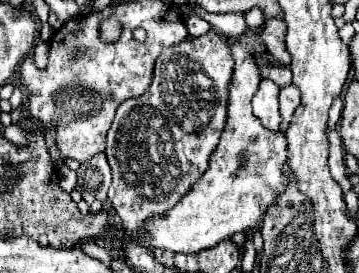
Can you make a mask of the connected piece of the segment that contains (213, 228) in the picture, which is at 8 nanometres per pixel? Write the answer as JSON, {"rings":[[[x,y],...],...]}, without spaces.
{"rings":[[[242,42],[230,44],[230,50],[234,72],[228,88],[228,116],[220,144],[214,148],[206,172],[174,208],[164,214],[154,214],[128,238],[124,238],[124,230],[116,228],[114,234],[120,236],[120,256],[126,254],[126,242],[138,242],[148,250],[162,248],[176,254],[194,254],[212,248],[236,232],[256,228],[266,210],[274,206],[278,192],[282,192],[282,184],[286,184],[286,178],[282,176],[282,166],[286,164],[286,136],[284,132],[266,130],[250,108],[250,88],[258,88],[262,80],[254,54]]]}

